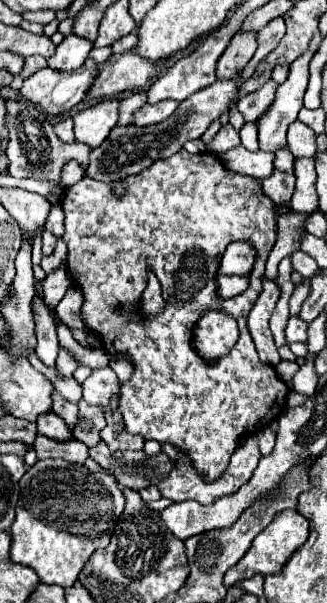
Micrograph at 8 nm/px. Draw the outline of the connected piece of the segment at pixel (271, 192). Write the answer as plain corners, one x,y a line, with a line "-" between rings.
274,169
274,173
262,181
262,187
264,187
264,193
268,197
272,197
278,205
286,203
286,207
288,207
290,197
294,193
294,183
296,183
294,173
282,173
282,171

